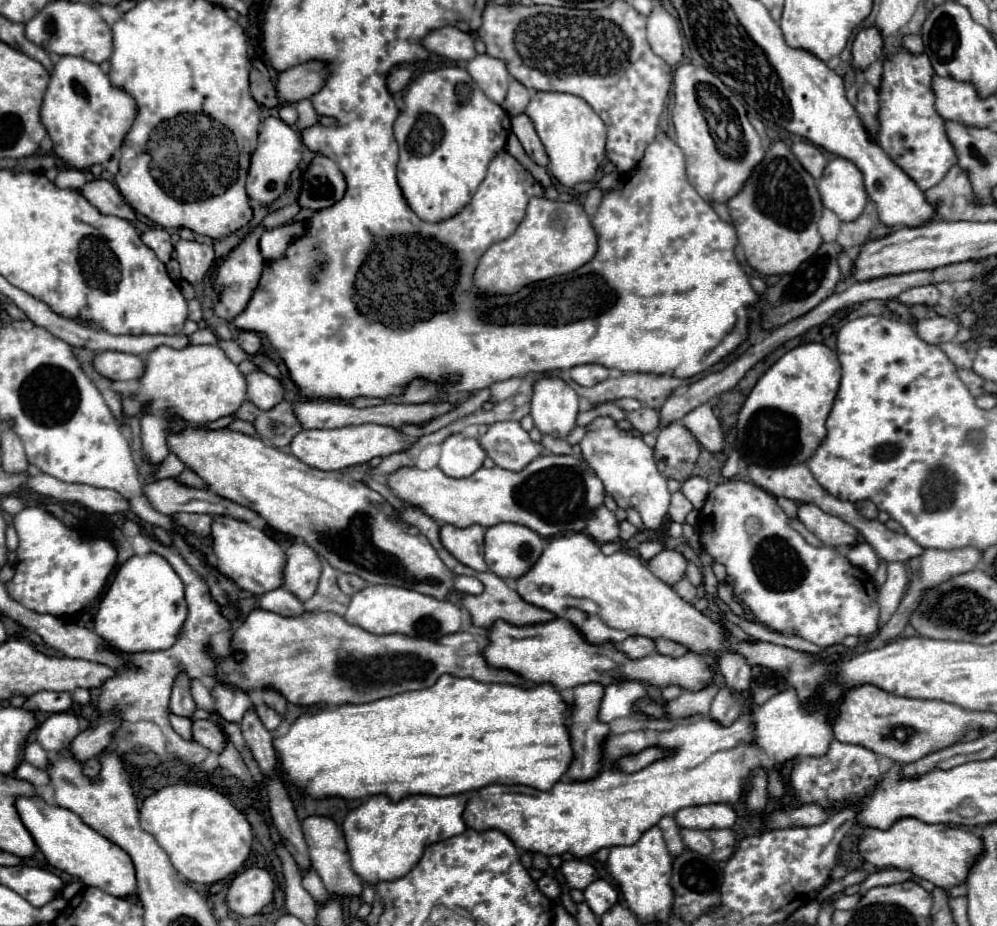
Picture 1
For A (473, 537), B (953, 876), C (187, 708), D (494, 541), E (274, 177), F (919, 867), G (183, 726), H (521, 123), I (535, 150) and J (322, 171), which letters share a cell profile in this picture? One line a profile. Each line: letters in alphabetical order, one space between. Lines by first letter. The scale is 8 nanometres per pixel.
A
B F
C
D
E
G
H I
J

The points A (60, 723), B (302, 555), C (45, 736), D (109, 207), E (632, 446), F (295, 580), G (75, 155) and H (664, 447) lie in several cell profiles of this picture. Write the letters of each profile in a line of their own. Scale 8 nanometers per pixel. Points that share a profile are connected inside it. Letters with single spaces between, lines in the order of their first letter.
A C
B F
D
E
G
H

